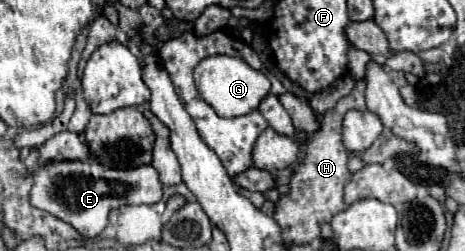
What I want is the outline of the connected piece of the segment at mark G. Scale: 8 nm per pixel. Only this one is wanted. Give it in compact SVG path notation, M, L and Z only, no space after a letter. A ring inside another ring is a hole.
M209 56L195 68L195 84L201 98L223 118L235 118L255 110L269 94L271 82L261 70L253 70L245 60L233 56Z

